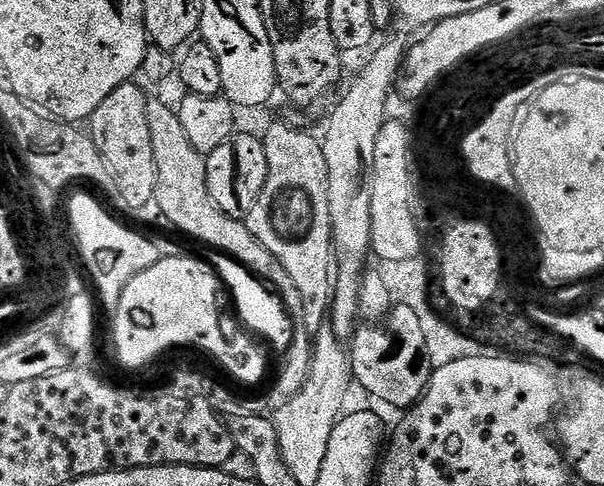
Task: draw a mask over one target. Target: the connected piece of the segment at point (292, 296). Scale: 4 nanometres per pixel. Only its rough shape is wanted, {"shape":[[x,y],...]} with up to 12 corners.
{"shape":[[147,106],[155,150],[155,208],[277,287],[302,311],[291,274],[219,210],[206,157],[177,110]]}

